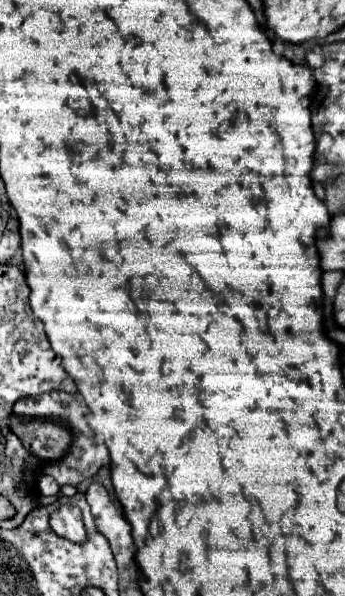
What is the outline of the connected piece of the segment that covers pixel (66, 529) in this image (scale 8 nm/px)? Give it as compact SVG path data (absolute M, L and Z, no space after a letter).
M62 505L50 516L50 526L60 537L72 543L84 543L86 527L84 527L81 511L71 505Z

